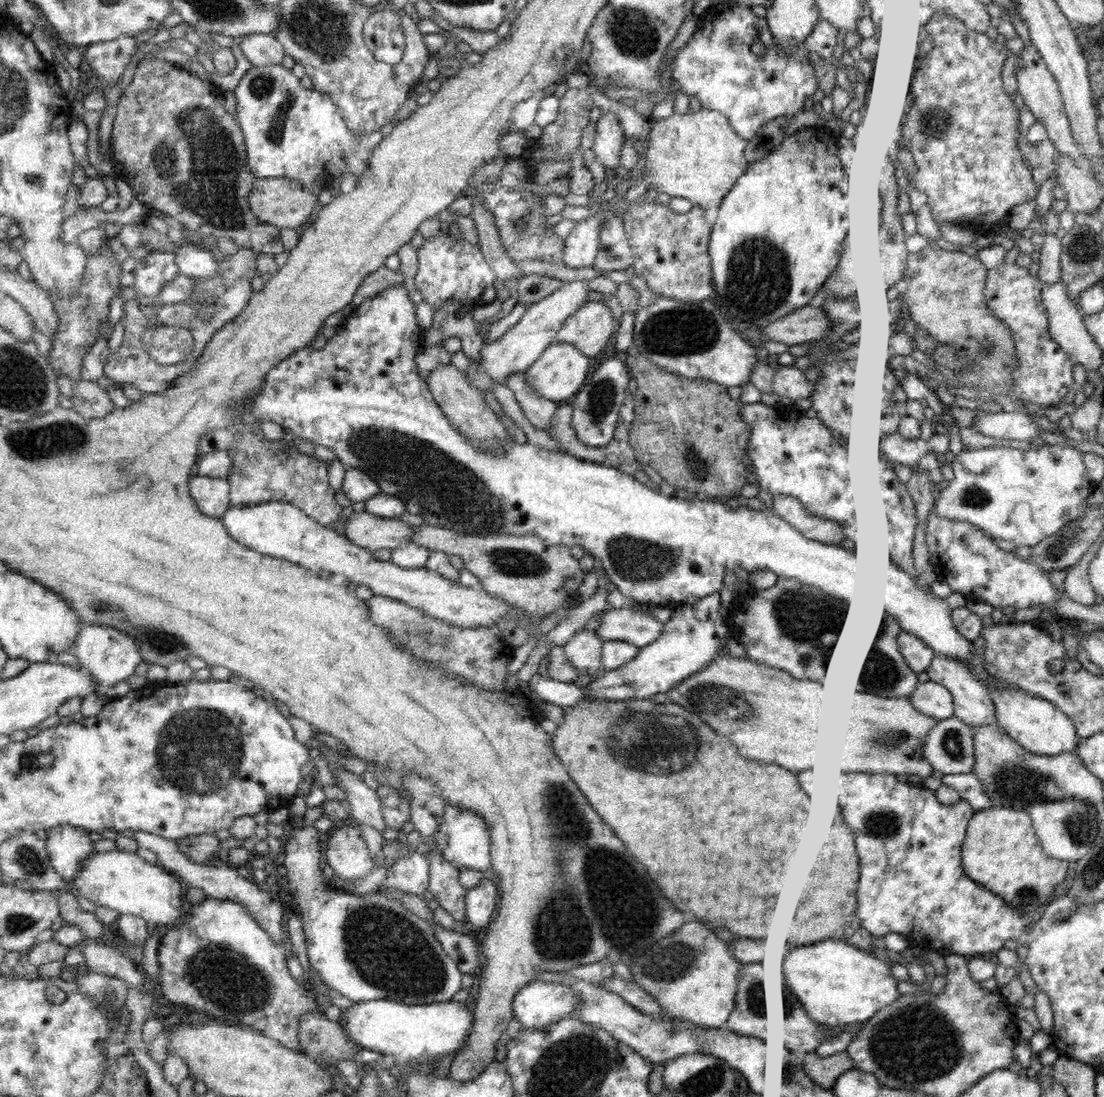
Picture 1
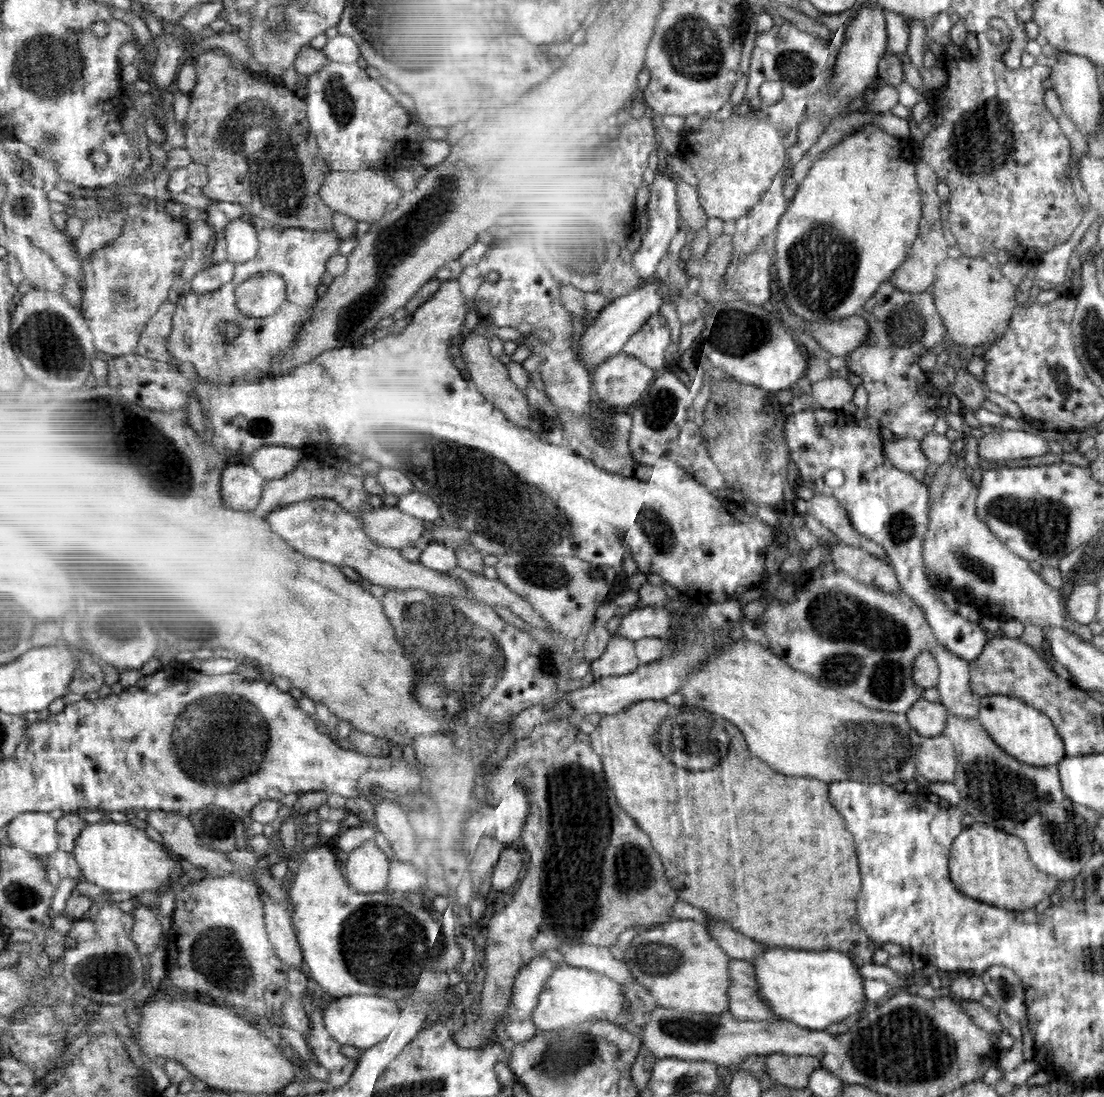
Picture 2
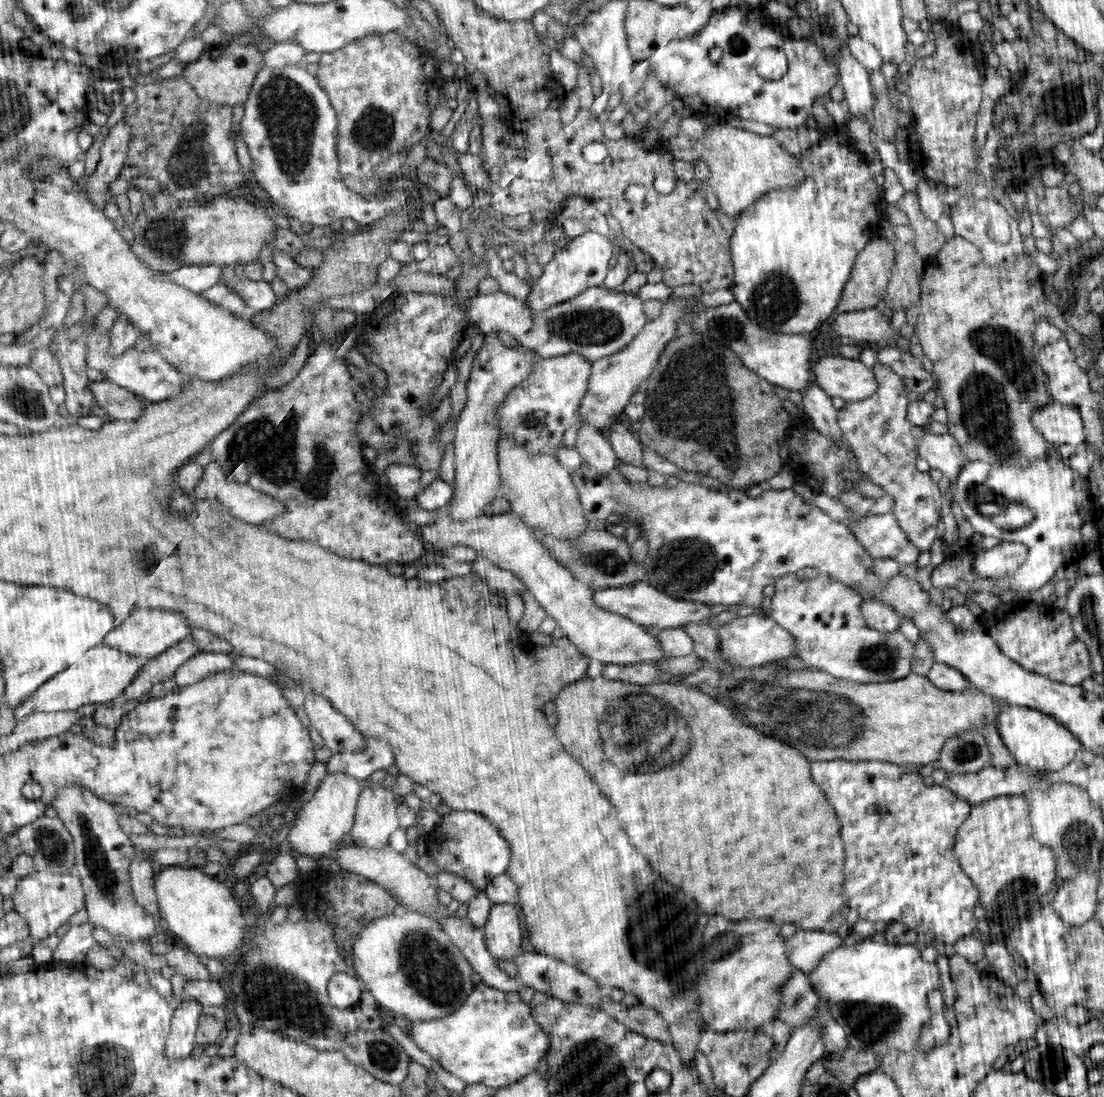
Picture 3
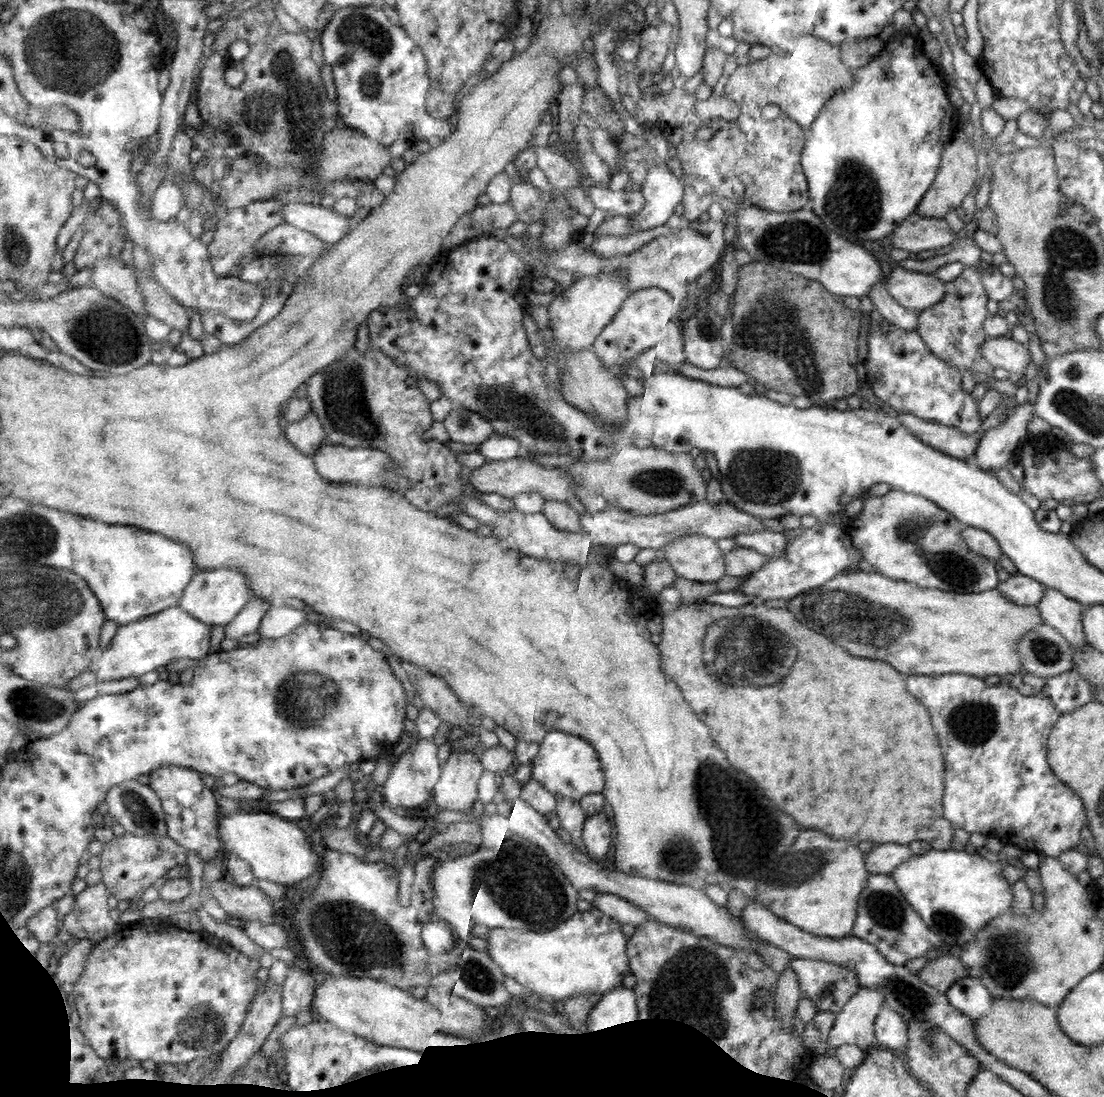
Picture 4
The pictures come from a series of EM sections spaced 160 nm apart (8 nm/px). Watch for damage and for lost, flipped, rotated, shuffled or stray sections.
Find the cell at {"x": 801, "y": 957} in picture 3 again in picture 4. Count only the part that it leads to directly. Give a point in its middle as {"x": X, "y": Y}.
{"x": 881, "y": 860}

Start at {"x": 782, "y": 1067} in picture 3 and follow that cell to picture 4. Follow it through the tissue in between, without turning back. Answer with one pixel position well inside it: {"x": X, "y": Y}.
{"x": 854, "y": 1024}

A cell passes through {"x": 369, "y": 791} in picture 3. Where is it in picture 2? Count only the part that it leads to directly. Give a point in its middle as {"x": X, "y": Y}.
{"x": 368, "y": 869}

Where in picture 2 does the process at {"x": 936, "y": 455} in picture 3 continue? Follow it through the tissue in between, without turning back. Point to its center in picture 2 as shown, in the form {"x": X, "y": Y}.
{"x": 905, "y": 454}

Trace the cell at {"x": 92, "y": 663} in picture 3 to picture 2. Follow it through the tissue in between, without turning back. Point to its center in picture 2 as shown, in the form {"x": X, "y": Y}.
{"x": 38, "y": 678}

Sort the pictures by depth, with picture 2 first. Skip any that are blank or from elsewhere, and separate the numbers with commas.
2, 1, 4, 3

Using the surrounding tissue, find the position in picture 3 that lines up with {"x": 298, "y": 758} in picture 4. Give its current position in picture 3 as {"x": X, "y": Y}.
{"x": 213, "y": 804}

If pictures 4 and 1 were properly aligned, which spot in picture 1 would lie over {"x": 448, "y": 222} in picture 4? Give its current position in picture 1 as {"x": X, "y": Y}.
{"x": 354, "y": 280}

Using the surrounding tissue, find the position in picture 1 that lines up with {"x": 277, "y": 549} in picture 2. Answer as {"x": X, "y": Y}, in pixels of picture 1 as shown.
{"x": 243, "y": 556}

